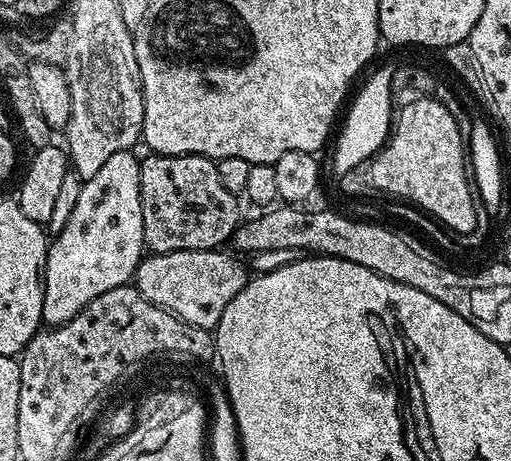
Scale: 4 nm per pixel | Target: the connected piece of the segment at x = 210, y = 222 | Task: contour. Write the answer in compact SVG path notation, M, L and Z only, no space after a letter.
M158 154L148 155L148 160L142 161L142 172L140 174L140 196L141 206L143 207L144 218L144 245L152 253L157 252L184 252L185 250L205 250L206 252L212 250L219 250L224 247L223 244L232 239L236 233L236 228L241 223L241 216L239 216L239 204L236 193L225 190L225 186L221 186L221 178L217 174L217 163L214 160L209 160L205 156L161 156Z

